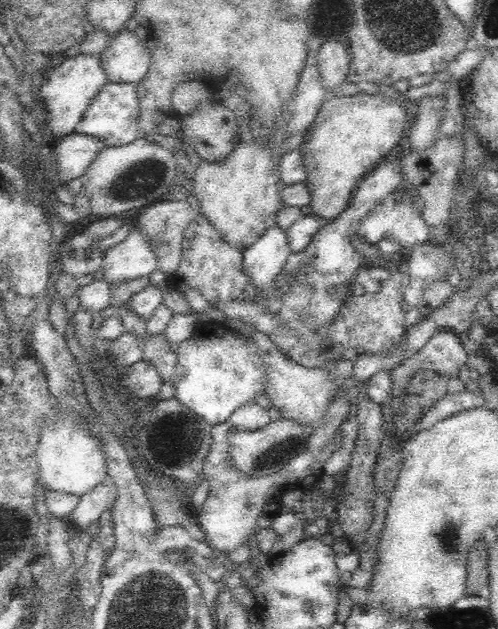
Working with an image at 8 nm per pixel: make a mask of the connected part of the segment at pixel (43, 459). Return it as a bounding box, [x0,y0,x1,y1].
[37,414,107,496]

